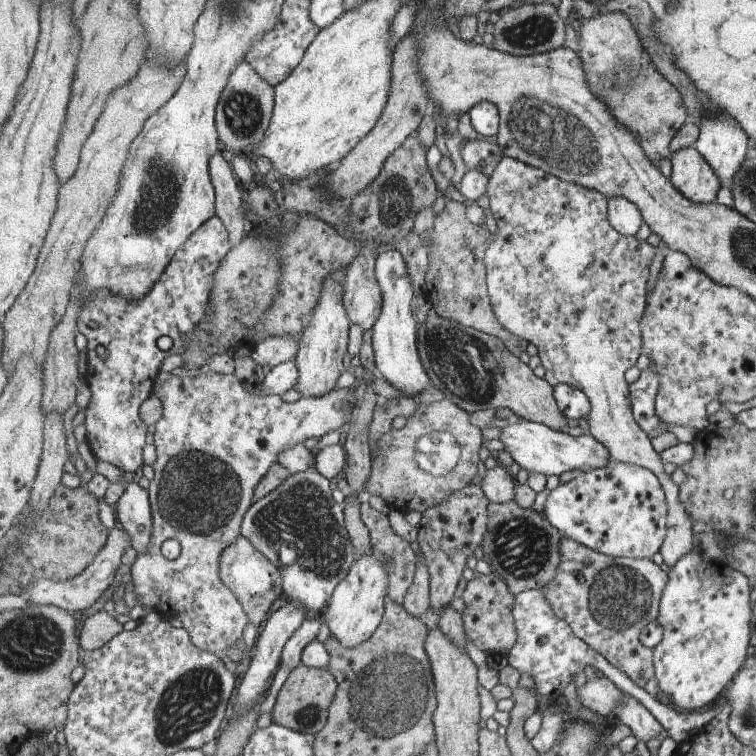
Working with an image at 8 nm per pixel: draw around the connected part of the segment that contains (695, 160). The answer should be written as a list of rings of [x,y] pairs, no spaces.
[[[695,145],[681,149],[671,158],[673,184],[696,203],[715,203],[724,186],[716,170]]]

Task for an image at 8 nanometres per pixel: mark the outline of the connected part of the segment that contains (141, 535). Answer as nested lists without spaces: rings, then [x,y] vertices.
[[[129,478],[125,492],[118,500],[117,515],[120,525],[129,533],[135,550],[138,553],[147,552],[154,532],[149,490],[144,490]]]

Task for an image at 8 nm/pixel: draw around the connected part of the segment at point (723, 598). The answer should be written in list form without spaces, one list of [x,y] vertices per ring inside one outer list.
[[[688,552],[676,562],[675,566],[669,570],[669,582],[665,587],[663,598],[660,602],[660,613],[657,618],[663,628],[663,638],[654,647],[654,665],[656,666],[656,678],[660,687],[661,698],[664,701],[672,702],[675,705],[685,708],[688,711],[701,711],[721,700],[721,696],[728,684],[736,677],[745,664],[745,654],[749,646],[749,616],[751,616],[751,606],[749,606],[749,585],[745,574],[734,569],[729,564],[721,565],[719,561],[705,560],[702,552]]]

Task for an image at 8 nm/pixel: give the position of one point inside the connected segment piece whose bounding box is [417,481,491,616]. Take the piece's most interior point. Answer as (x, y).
(448, 534)

